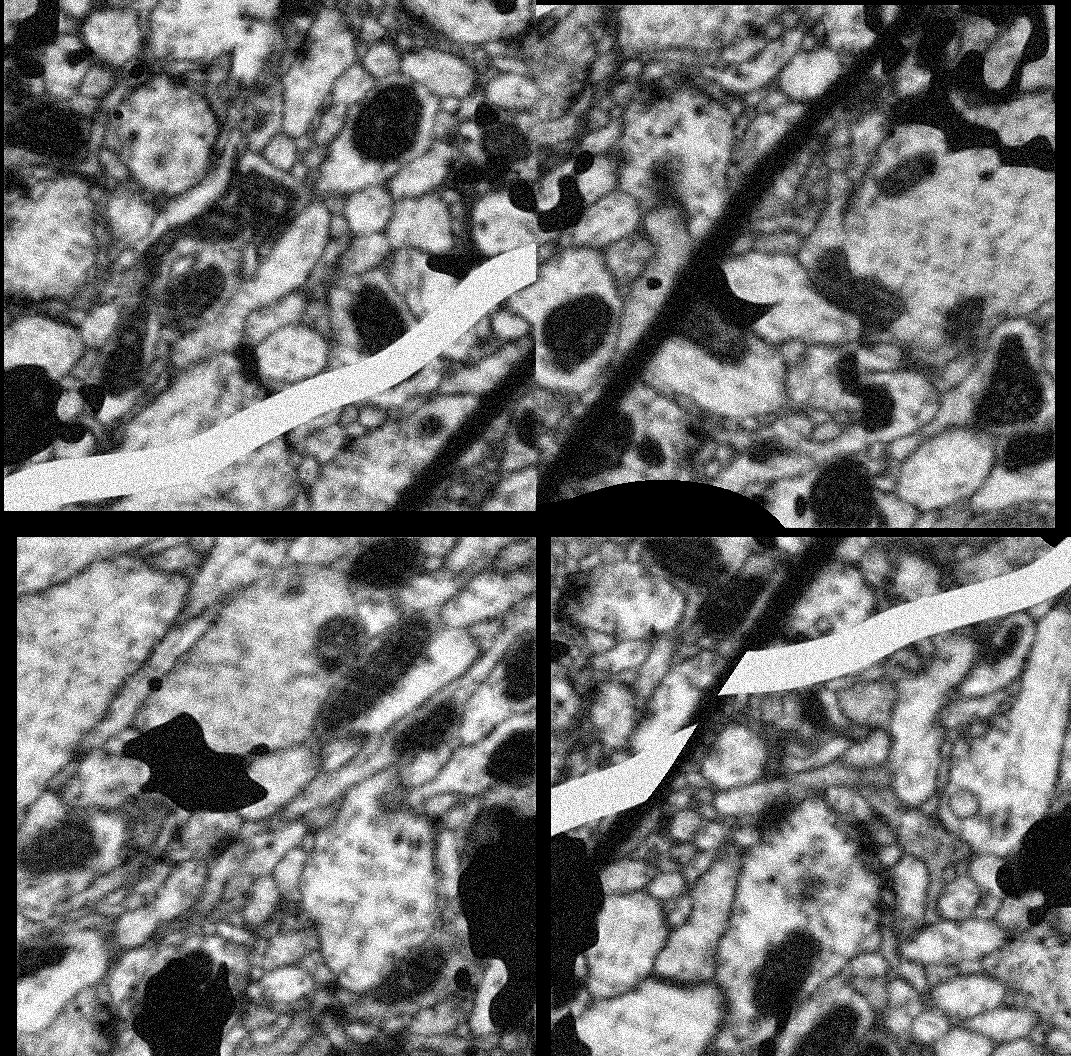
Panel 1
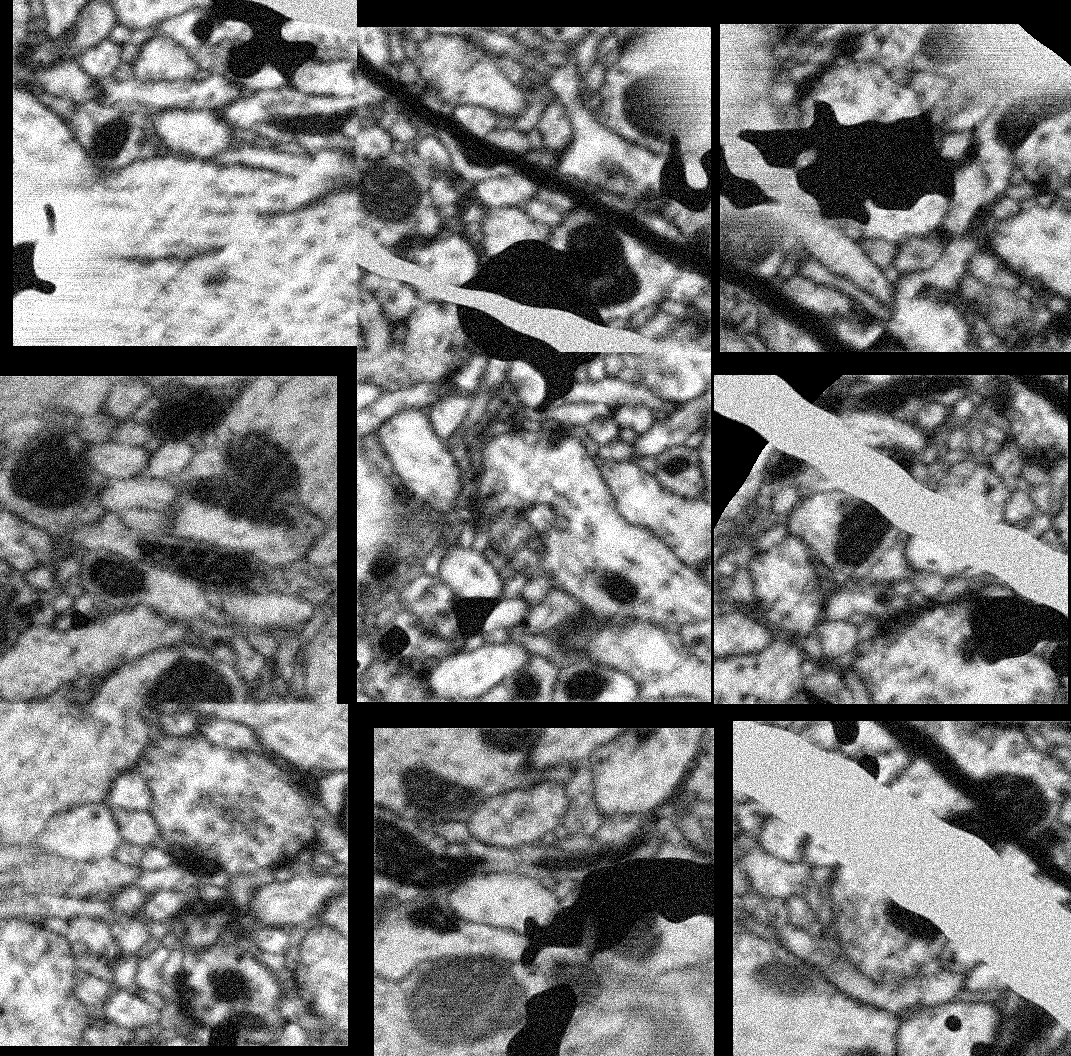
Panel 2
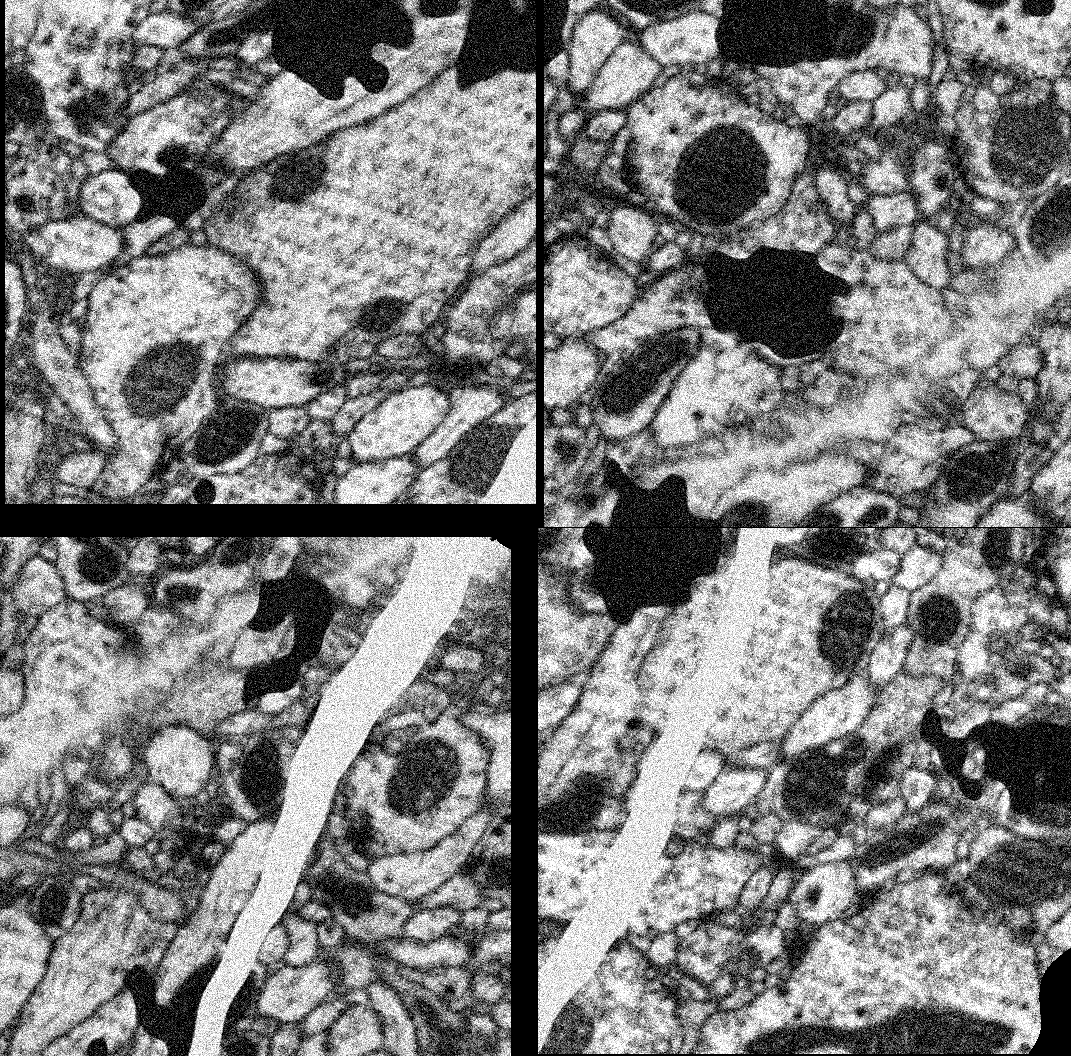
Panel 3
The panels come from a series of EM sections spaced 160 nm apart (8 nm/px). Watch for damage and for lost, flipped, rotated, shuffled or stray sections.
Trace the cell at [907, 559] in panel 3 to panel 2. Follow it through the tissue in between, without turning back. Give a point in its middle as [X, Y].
[115, 460]

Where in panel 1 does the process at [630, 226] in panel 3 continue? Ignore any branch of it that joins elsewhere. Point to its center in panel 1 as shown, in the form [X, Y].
[129, 217]

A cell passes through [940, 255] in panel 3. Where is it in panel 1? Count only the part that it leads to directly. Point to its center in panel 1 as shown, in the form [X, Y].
[424, 223]

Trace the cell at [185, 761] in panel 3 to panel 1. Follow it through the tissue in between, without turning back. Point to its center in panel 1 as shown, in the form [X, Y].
[738, 757]

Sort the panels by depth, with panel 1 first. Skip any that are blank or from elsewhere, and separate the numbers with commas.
1, 2, 3

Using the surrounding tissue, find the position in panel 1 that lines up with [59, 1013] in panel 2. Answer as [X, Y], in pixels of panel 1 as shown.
[351, 938]

